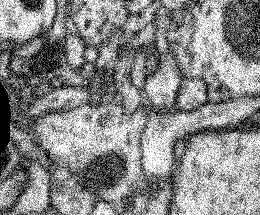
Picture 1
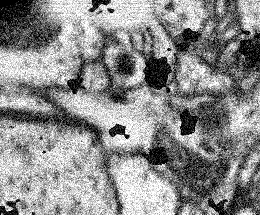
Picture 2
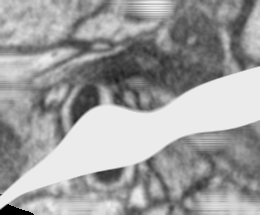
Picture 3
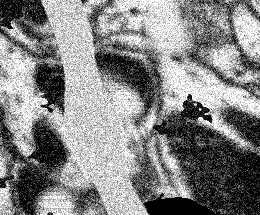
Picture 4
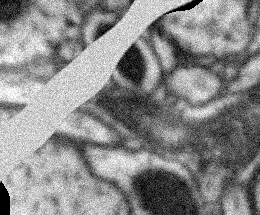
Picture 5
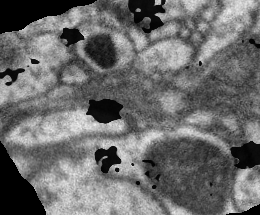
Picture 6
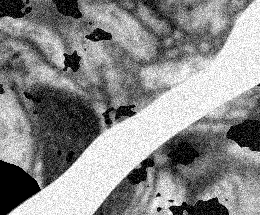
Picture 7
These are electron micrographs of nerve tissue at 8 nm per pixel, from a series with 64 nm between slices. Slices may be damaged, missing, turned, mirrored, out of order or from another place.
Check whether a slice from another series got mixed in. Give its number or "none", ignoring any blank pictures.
4

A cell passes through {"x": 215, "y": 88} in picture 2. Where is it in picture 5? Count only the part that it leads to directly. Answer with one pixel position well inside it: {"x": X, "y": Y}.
{"x": 194, "y": 82}

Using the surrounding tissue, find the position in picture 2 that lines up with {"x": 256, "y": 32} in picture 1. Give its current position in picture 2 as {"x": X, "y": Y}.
{"x": 34, "y": 24}

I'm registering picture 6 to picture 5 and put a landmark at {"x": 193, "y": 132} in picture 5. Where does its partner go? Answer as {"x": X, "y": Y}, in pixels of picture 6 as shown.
{"x": 190, "y": 95}

